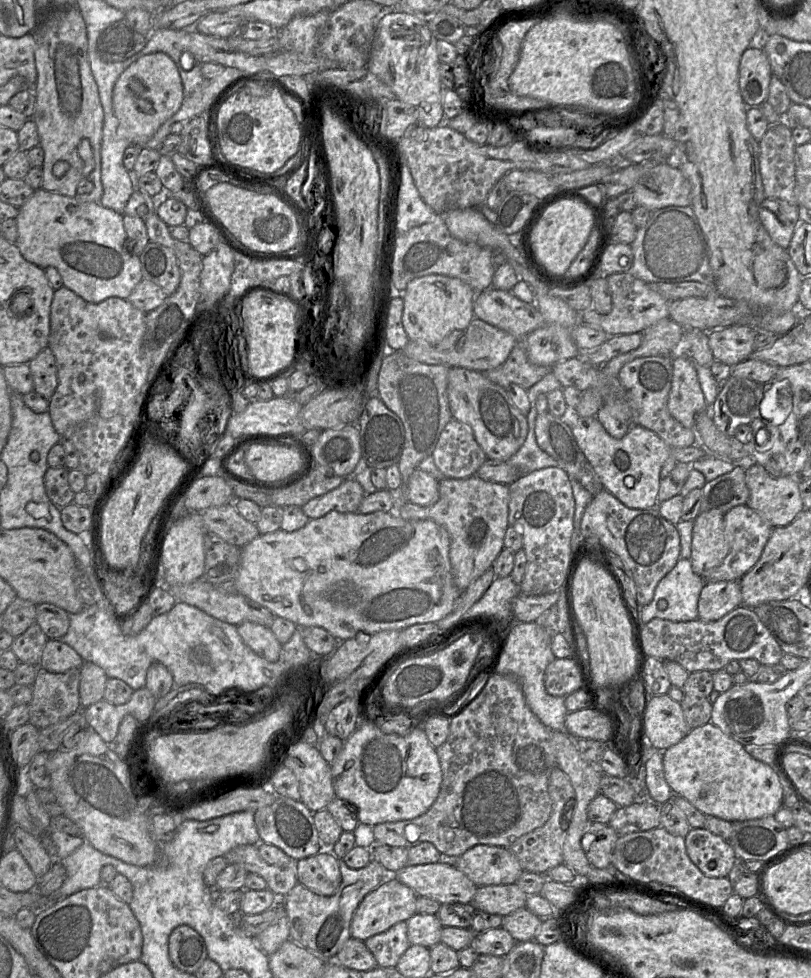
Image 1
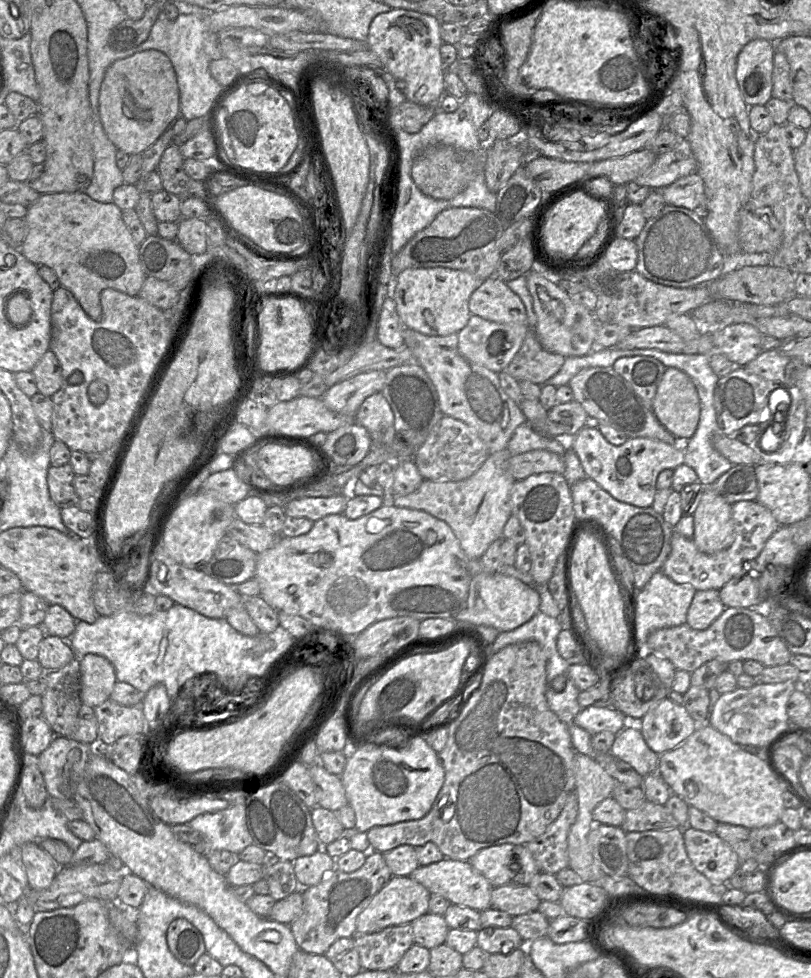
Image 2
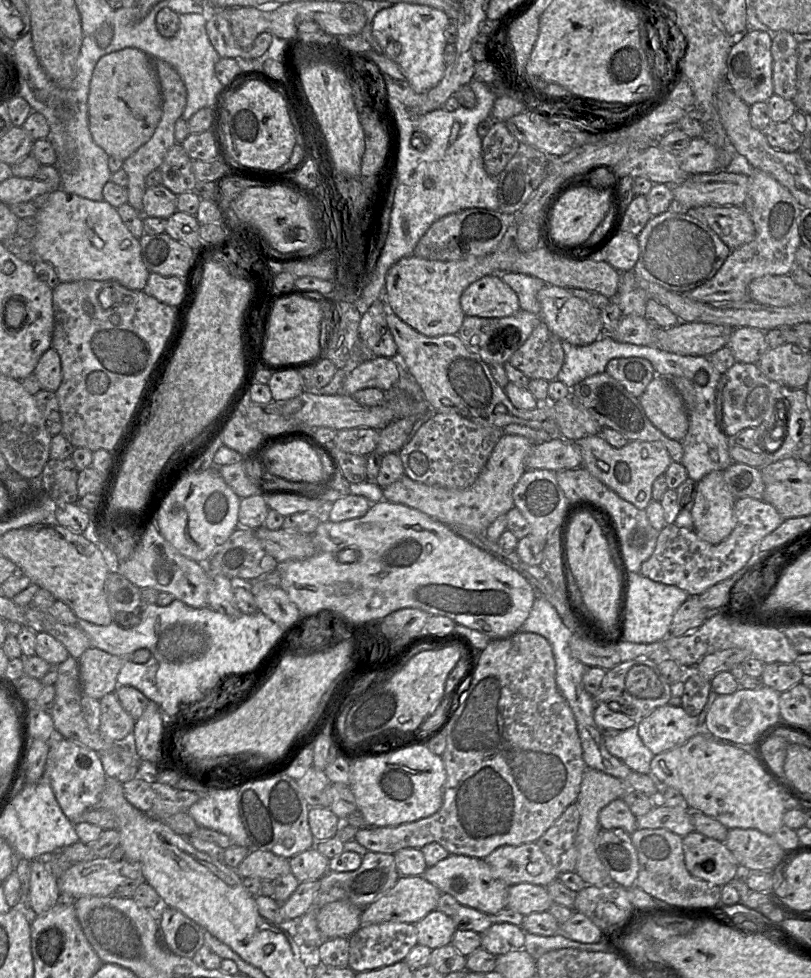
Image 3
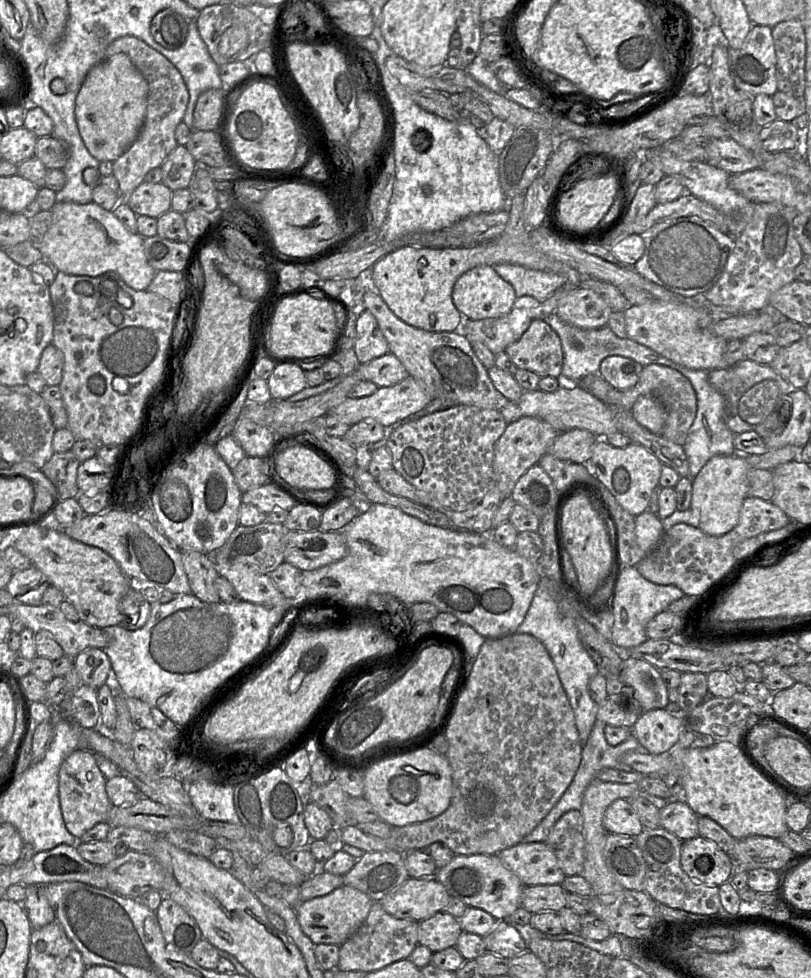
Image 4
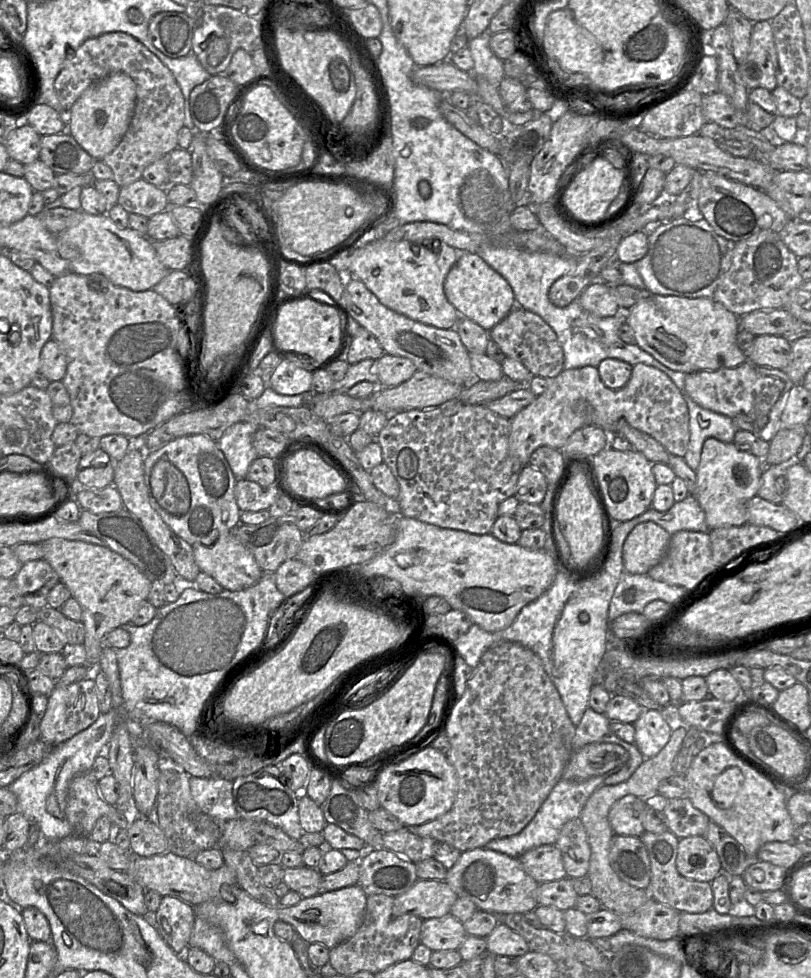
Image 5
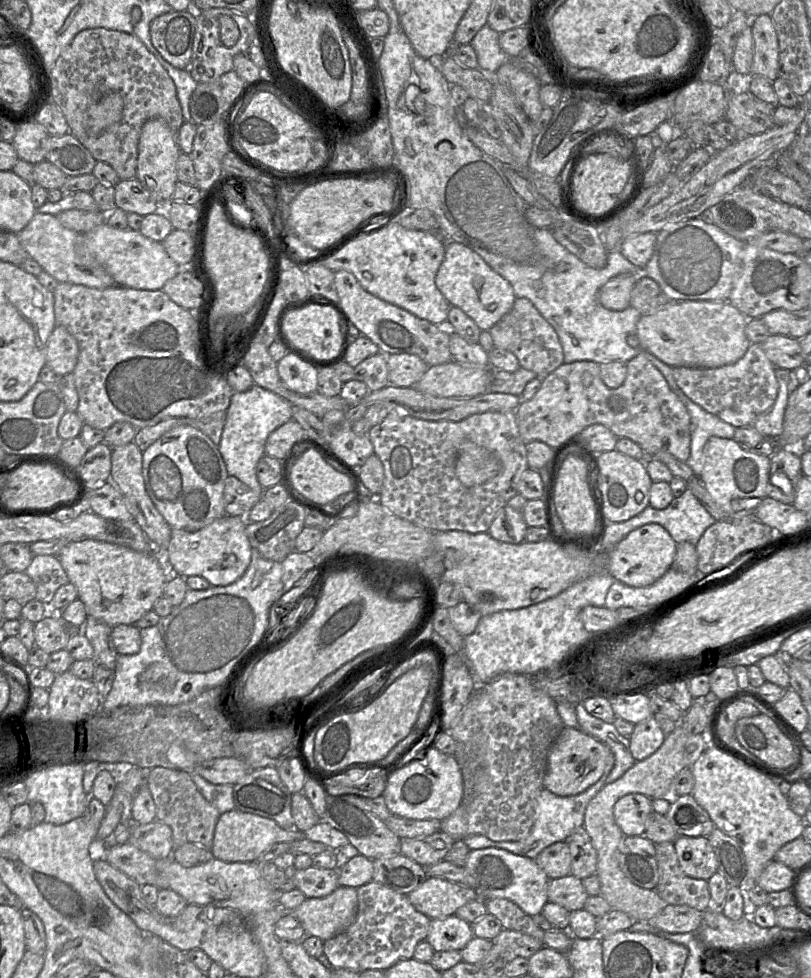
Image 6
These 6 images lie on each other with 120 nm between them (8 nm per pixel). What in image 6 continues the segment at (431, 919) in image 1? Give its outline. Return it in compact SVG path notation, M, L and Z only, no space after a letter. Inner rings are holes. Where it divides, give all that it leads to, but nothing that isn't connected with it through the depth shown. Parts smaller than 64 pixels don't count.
M453 915L431 920L426 941L435 952L461 951L473 938L472 924Z

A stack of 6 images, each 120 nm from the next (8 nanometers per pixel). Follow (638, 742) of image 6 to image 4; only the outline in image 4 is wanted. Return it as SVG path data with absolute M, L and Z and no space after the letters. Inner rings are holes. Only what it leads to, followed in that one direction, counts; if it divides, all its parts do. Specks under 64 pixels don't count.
M653 709L643 713L632 728L641 749L659 755L675 747L686 728L686 716L674 717L665 709Z

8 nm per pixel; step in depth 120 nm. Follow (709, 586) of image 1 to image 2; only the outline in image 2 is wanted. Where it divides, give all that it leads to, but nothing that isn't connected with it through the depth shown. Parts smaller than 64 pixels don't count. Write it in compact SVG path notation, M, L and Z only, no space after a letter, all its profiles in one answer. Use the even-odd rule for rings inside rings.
M696 590L687 612L686 623L693 629L705 630L725 608L719 590Z

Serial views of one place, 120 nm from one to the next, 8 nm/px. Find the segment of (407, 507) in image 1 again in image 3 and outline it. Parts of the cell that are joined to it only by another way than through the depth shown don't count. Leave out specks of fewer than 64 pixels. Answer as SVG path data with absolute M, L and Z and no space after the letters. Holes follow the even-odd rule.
M503 434L476 481L465 489L430 486L410 479L405 474L382 489L384 498L417 509L448 526L469 526L485 531L500 515L514 506L513 490L526 469L526 458L534 444L524 436Z

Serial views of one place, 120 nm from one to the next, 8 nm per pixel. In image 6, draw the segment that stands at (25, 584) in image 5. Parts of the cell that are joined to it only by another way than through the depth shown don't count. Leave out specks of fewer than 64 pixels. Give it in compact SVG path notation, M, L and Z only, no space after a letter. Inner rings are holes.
M36 555L25 573L36 586L36 600L49 607L57 589L69 582L57 556Z

